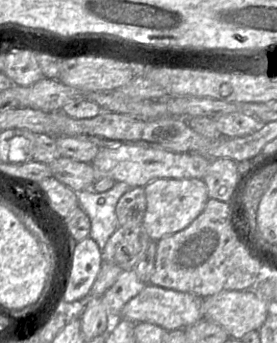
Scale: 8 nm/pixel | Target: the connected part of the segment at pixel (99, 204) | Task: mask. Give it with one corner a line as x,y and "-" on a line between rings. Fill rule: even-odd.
116,182
108,191
98,193
92,189
83,189
78,194
79,206
88,215
91,222
89,236
103,250
108,239
118,228
115,207
120,197
131,187
125,182

